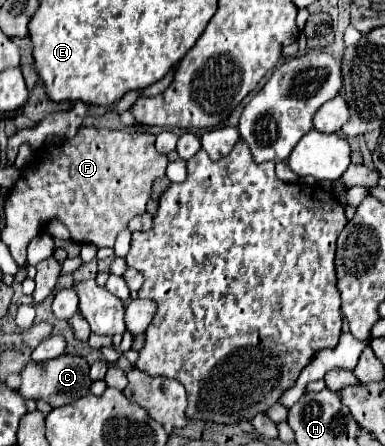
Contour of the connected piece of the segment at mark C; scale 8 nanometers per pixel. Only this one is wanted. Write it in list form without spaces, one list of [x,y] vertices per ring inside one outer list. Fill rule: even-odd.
[[[61,354],[53,360],[43,360],[43,362],[29,362],[23,372],[21,372],[21,388],[19,394],[23,398],[33,398],[33,400],[45,400],[53,408],[65,406],[89,392],[91,378],[89,378],[89,364],[81,356],[73,354]]]

